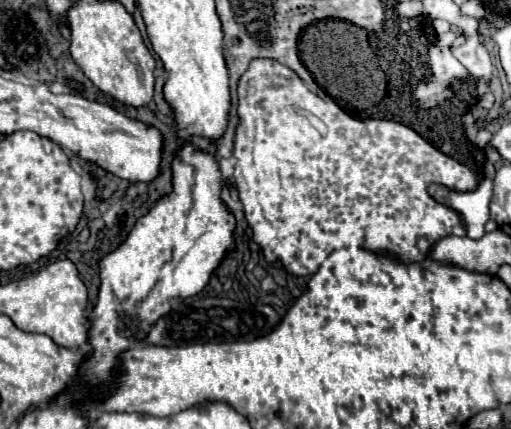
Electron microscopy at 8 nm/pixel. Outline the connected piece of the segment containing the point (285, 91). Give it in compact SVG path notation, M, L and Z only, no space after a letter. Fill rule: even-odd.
M252 59L248 69L244 71L244 75L238 81L238 125L236 125L236 135L234 135L234 157L236 157L236 165L234 165L234 183L238 189L238 197L244 205L244 217L248 221L248 225L252 227L254 233L254 241L262 247L262 253L266 257L266 261L282 261L282 265L286 267L288 273L292 275L314 275L322 261L334 251L334 249L342 249L342 247L358 247L358 249L368 249L372 253L378 255L390 255L392 259L400 261L400 263L418 263L422 261L422 257L428 257L430 247L446 237L446 235L466 235L464 227L462 227L462 219L460 215L446 207L436 203L430 195L428 195L428 185L432 183L442 183L452 191L474 191L478 181L476 175L462 163L454 161L452 157L440 153L438 149L434 149L428 141L424 141L414 129L396 123L396 121L388 121L388 119L354 119L348 113L344 113L337 105L334 99L327 95L326 97L318 97L316 93L308 91L304 87L304 83L300 81L300 77L284 67L282 63L274 61L274 59Z

